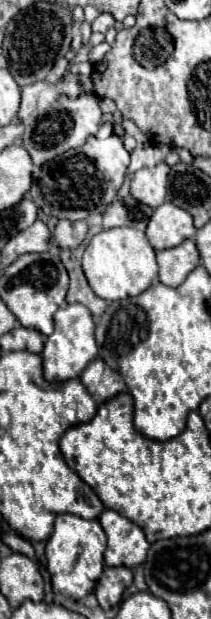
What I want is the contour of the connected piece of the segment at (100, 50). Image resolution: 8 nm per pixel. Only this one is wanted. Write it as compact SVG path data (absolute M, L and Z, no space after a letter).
M102 42L99 45L95 46L89 53L89 61L91 64L96 64L96 62L102 61L106 53L110 51L111 45L107 42Z

